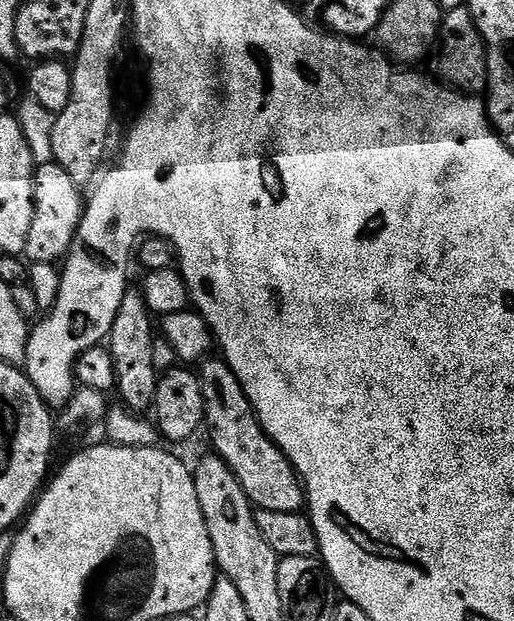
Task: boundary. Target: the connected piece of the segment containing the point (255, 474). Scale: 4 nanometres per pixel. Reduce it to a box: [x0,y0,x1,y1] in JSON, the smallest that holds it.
[198,360,305,513]

